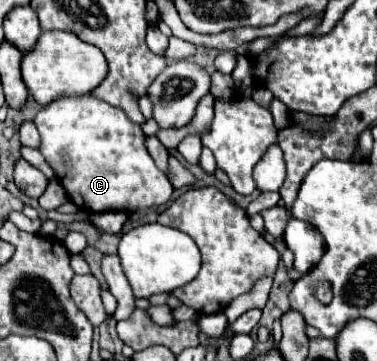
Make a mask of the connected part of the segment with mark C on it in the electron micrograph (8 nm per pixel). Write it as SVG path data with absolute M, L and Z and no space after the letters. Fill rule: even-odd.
M75 95L75 97L63 97L55 103L45 105L37 117L35 125L41 135L41 147L39 151L45 155L49 165L53 167L55 175L59 177L61 185L65 187L69 199L87 213L101 213L111 209L123 209L123 211L139 211L153 205L163 205L169 201L173 187L163 171L155 167L155 161L147 155L145 149L145 135L139 125L131 123L123 111L113 109L111 105L91 97L91 95Z

